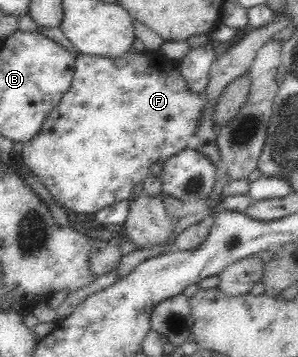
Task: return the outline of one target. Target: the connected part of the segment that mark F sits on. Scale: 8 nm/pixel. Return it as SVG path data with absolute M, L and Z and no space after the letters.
M157 47L143 53L130 48L119 58L77 55L69 90L53 107L33 140L24 143L22 155L27 172L39 177L55 202L71 212L95 213L129 200L136 185L150 176L151 165L187 149L189 140L203 123L203 112L209 103L207 91L193 92L178 65Z

